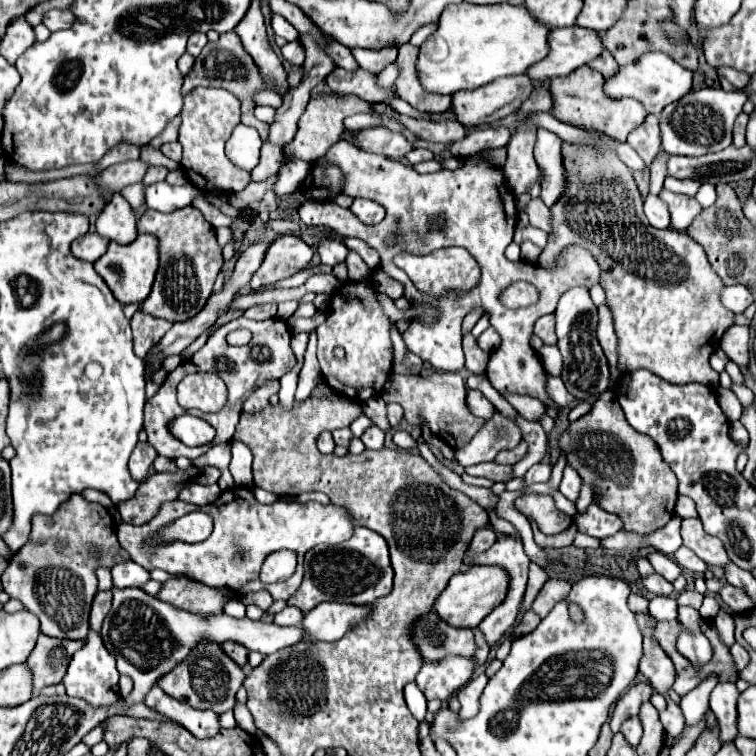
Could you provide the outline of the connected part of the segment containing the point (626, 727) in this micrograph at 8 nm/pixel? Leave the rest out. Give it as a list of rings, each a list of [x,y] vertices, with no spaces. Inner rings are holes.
[[[633,716],[633,718],[625,720],[623,726],[621,726],[621,734],[625,736],[625,740],[627,740],[633,748],[637,748],[639,740],[641,740],[641,722],[639,722],[639,718]]]

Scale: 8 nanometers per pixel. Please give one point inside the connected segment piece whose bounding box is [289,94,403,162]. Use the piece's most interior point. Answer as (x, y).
(322, 123)

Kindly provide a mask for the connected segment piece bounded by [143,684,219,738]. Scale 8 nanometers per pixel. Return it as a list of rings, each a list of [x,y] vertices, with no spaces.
[[[153,684],[151,692],[145,696],[143,702],[151,708],[157,708],[161,714],[175,720],[197,738],[211,738],[219,728],[217,714],[213,714],[211,710],[195,710],[189,704],[173,700],[157,684]]]

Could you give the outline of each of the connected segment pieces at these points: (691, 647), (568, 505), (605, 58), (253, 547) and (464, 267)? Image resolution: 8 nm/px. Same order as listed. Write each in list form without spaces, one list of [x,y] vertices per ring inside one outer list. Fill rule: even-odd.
[[[681,606],[679,608],[679,622],[683,624],[683,630],[677,638],[677,650],[681,656],[685,656],[695,668],[703,668],[711,656],[713,648],[709,644],[709,638],[701,632],[701,616],[695,608]]]
[[[559,490],[554,491],[552,497],[555,500],[555,504],[559,510],[571,517],[575,516],[577,513],[575,504],[565,498]]]
[[[603,52],[603,56],[601,58],[595,58],[593,62],[589,62],[589,66],[591,68],[595,68],[595,70],[599,70],[603,76],[611,76],[617,68],[619,68],[619,64],[613,60],[613,56],[609,54],[609,52]]]
[[[233,488],[233,490],[223,492],[223,496],[217,502],[207,504],[203,508],[197,508],[195,504],[187,504],[183,500],[163,504],[163,508],[155,516],[155,520],[151,520],[147,524],[133,526],[133,524],[121,522],[117,526],[117,536],[119,536],[119,544],[129,552],[131,560],[143,566],[145,570],[161,569],[169,574],[175,574],[175,576],[195,578],[199,582],[205,582],[205,584],[211,584],[217,588],[229,588],[239,596],[261,590],[263,584],[259,582],[259,572],[261,572],[265,558],[275,550],[289,548],[297,554],[297,560],[299,560],[295,574],[291,578],[287,578],[285,582],[265,584],[265,590],[269,590],[275,600],[279,600],[279,598],[287,600],[295,594],[295,590],[299,588],[299,584],[303,580],[305,552],[317,544],[333,546],[333,544],[341,544],[341,542],[349,540],[353,536],[353,520],[349,516],[349,512],[345,512],[341,506],[335,506],[335,504],[323,506],[317,502],[299,504],[299,502],[277,500],[275,504],[265,506],[255,500],[255,496],[249,488]],[[195,510],[203,510],[205,514],[209,514],[215,524],[213,534],[205,542],[165,544],[165,546],[159,546],[155,550],[155,554],[147,554],[141,550],[141,542],[145,536],[155,534],[167,522],[171,522],[187,512],[195,512]],[[237,548],[241,548],[241,554],[237,554]]]
[[[441,248],[425,256],[415,256],[401,252],[395,256],[395,264],[405,264],[407,276],[417,284],[417,290],[425,294],[433,294],[435,298],[441,298],[445,292],[455,292],[455,294],[465,294],[469,288],[477,286],[477,280],[481,278],[481,268],[477,260],[465,250],[465,248]]]

